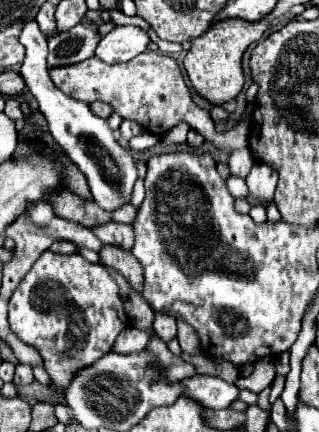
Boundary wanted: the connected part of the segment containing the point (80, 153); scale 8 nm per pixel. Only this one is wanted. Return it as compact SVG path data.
M27 20L23 24L19 42L25 46L25 60L19 68L19 72L21 72L27 88L31 90L35 100L39 102L39 110L47 118L51 136L61 146L65 156L85 174L89 188L91 188L91 194L93 194L93 200L97 200L97 204L107 212L113 212L113 210L121 208L123 204L129 204L131 194L133 194L133 184L137 180L137 166L135 166L131 152L125 150L123 146L119 146L107 120L93 116L91 108L85 102L79 102L79 100L73 100L71 96L65 96L49 80L47 60L45 60L47 38L43 36L43 32L39 30L39 24L35 20Z

